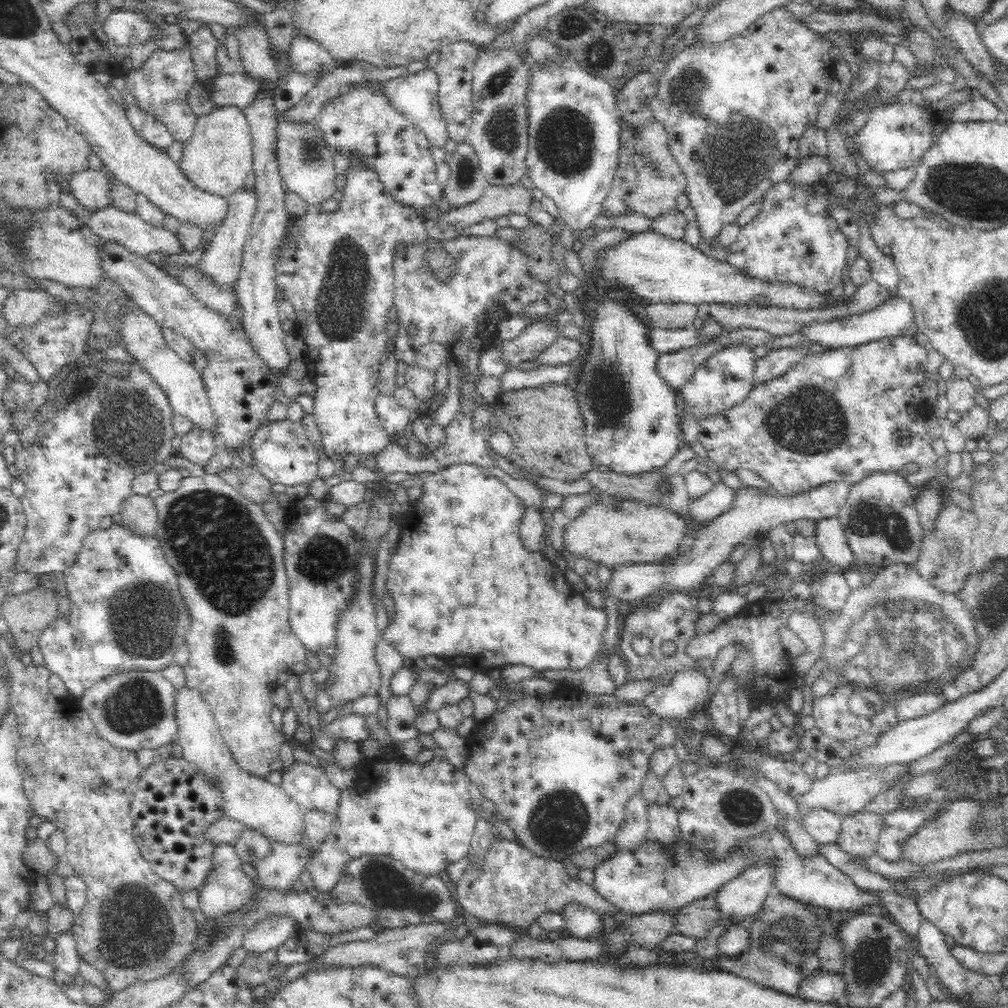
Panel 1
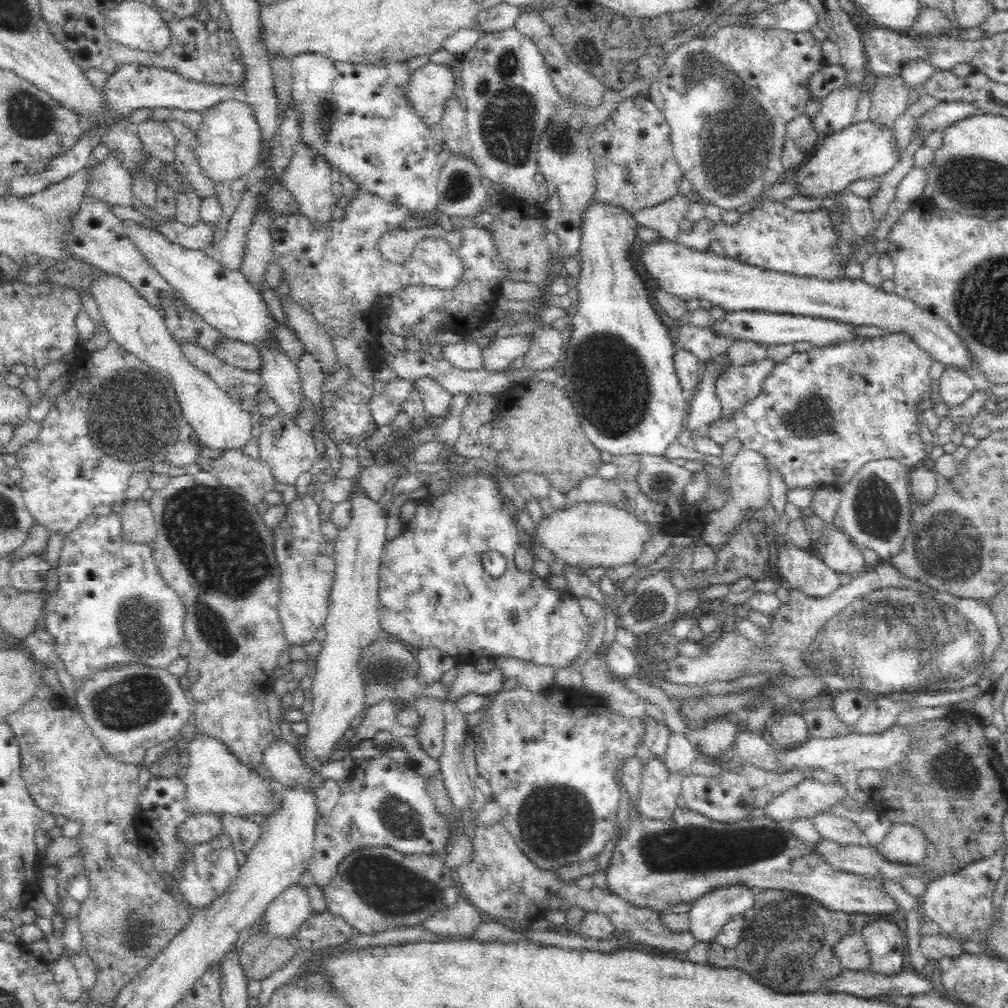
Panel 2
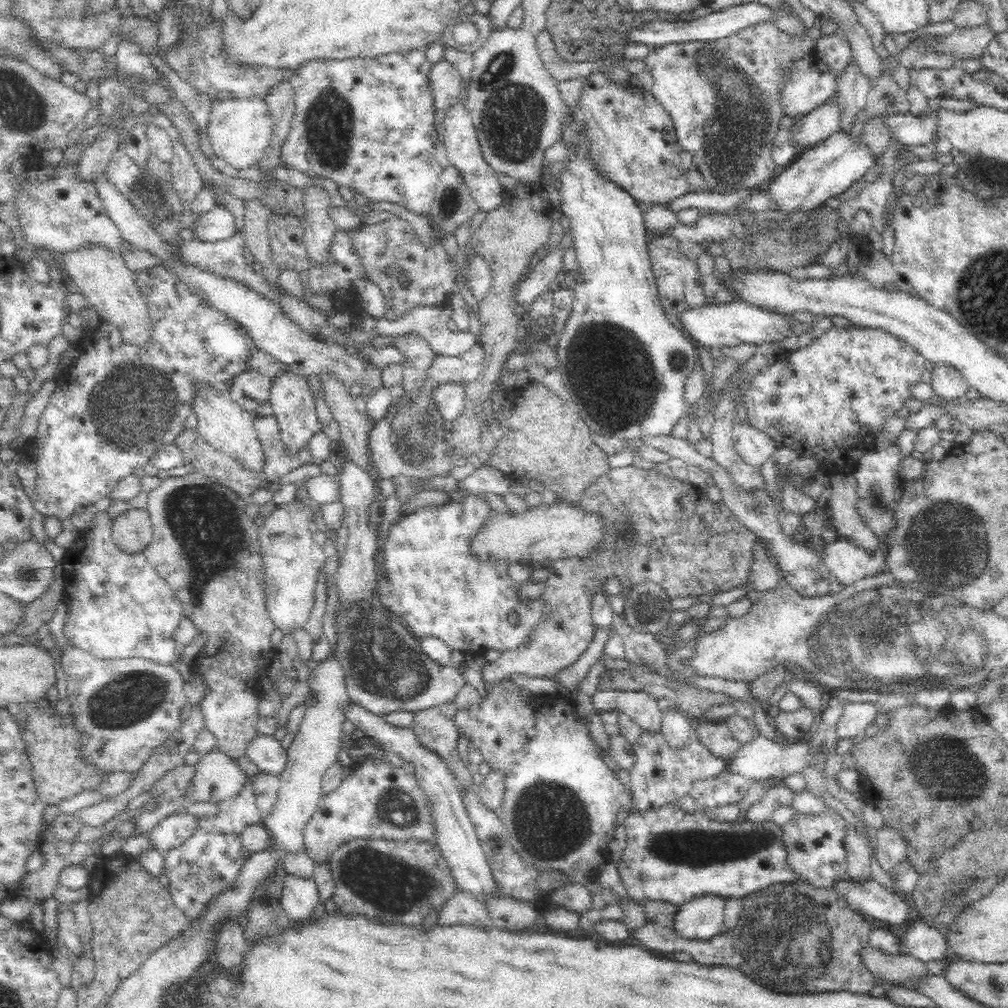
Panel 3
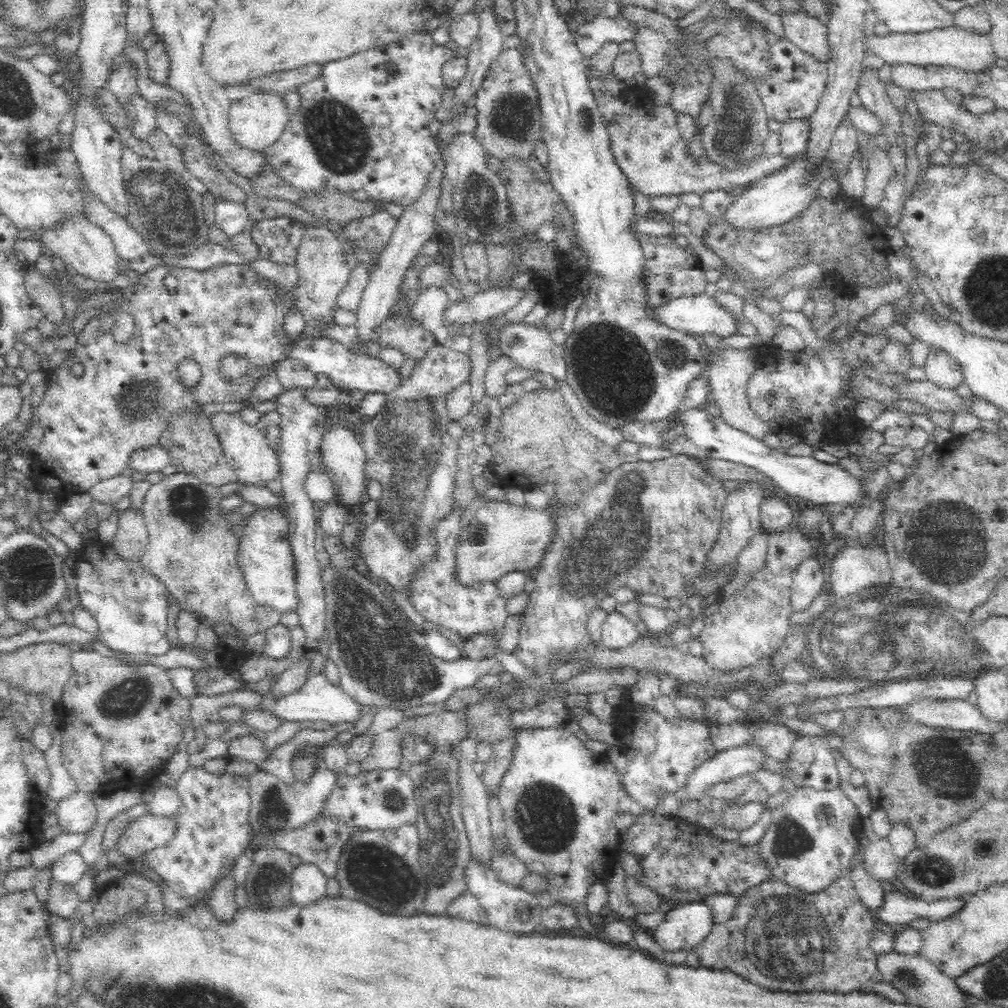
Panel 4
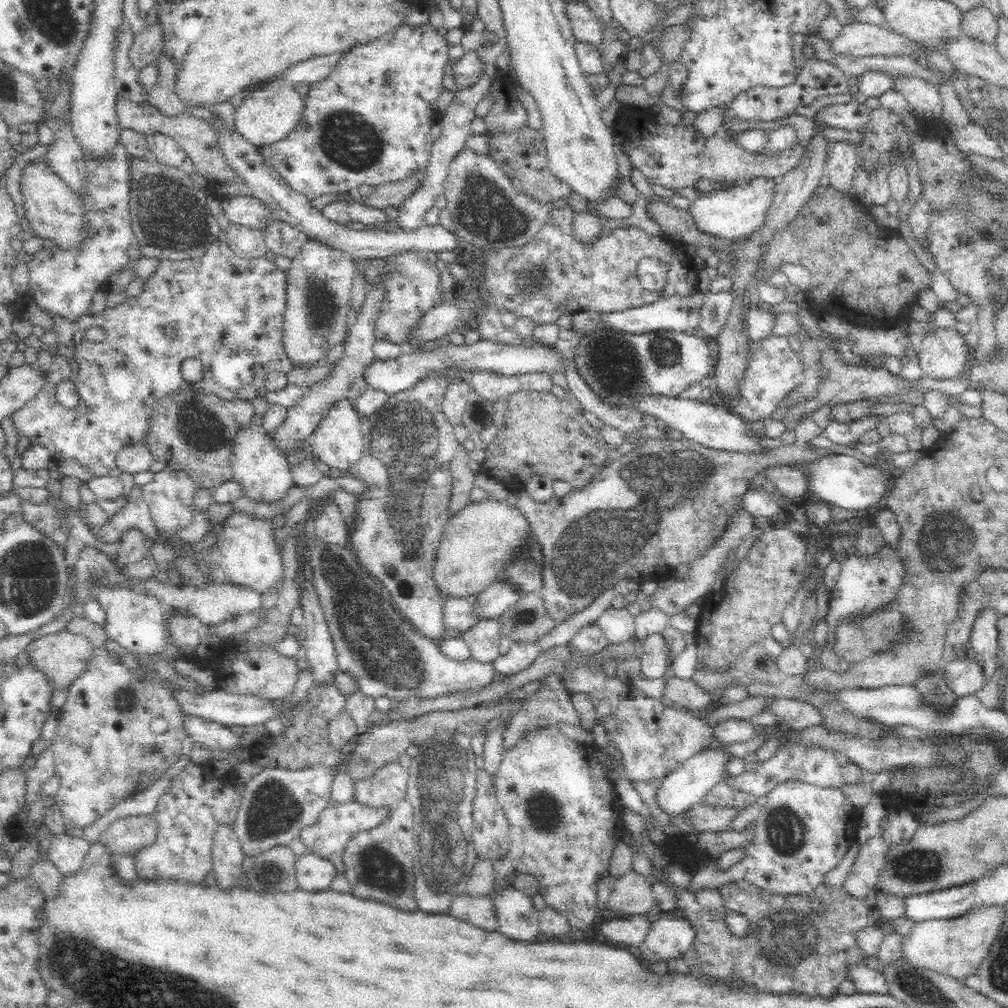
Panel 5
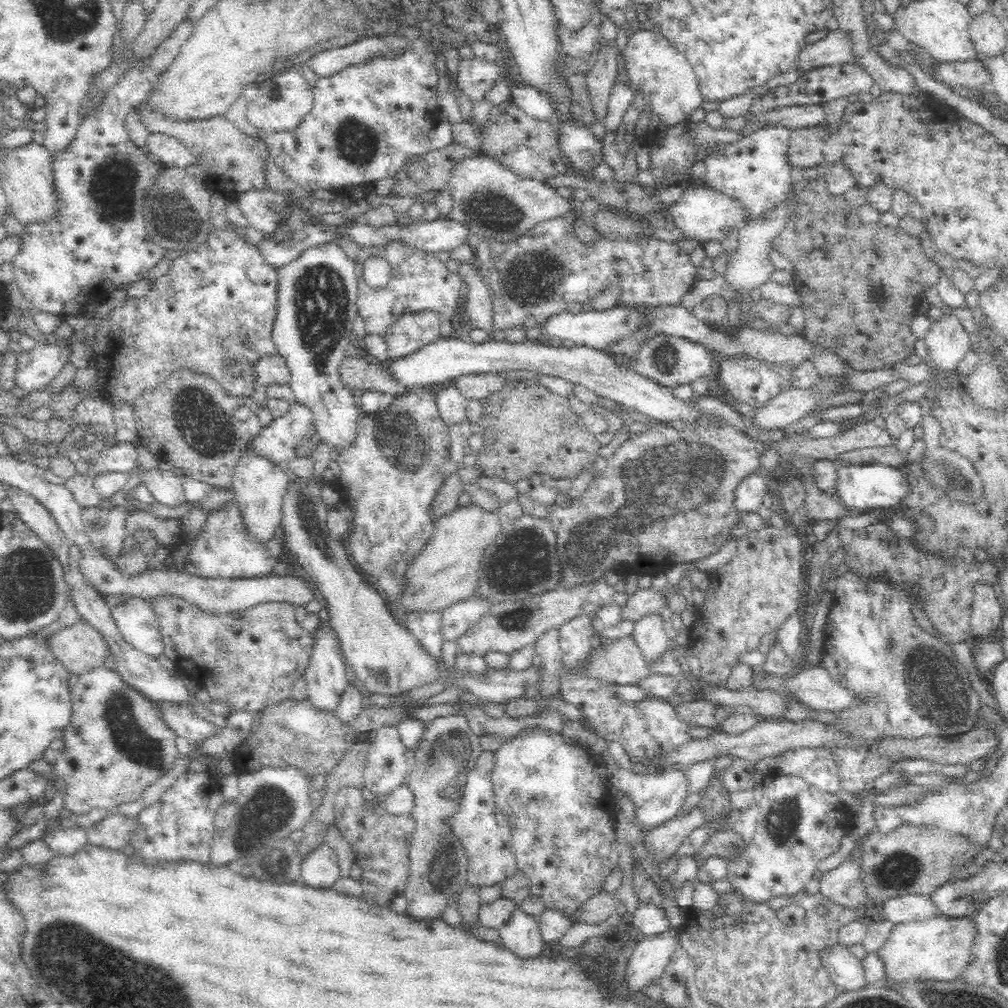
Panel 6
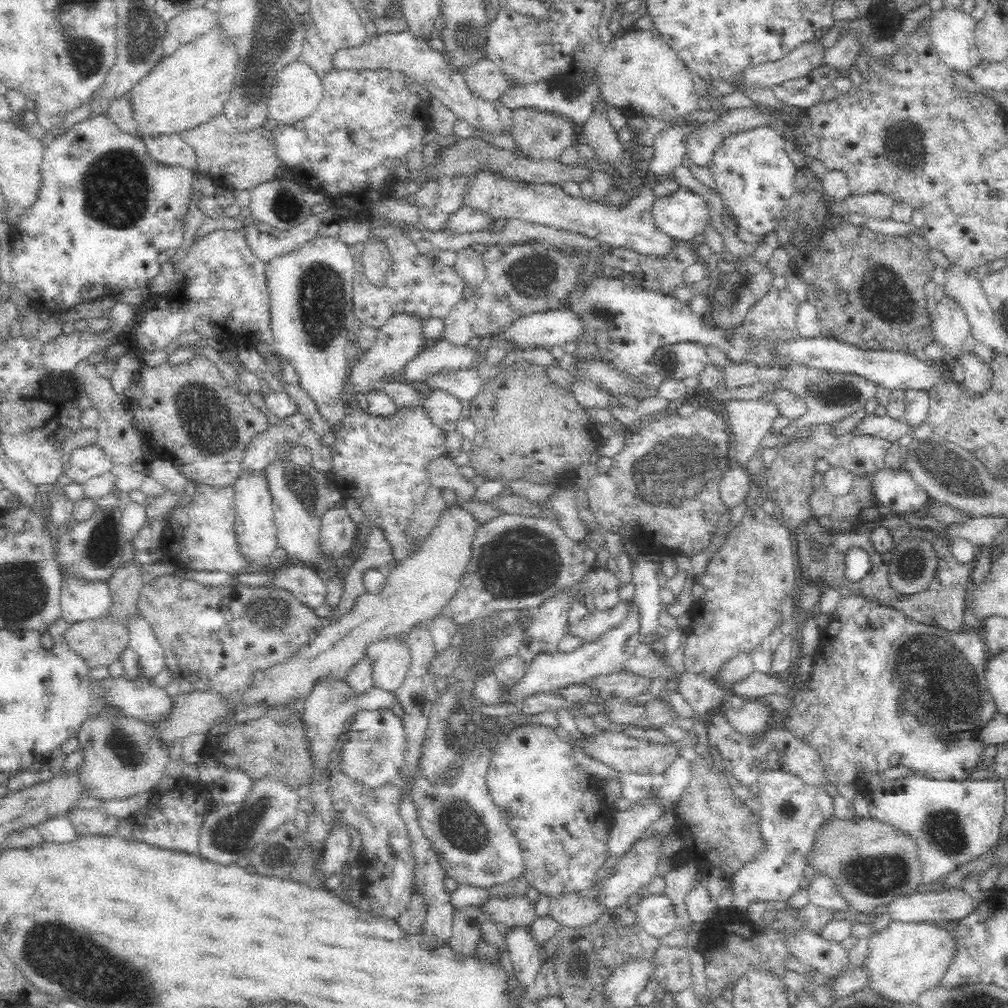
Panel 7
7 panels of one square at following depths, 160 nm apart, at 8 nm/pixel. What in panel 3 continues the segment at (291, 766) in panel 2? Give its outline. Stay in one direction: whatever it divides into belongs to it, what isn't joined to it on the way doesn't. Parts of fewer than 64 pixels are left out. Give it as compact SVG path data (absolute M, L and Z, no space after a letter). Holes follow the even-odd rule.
M257 734L246 742L244 756L248 756L259 771L278 776L285 766L287 753L272 735Z

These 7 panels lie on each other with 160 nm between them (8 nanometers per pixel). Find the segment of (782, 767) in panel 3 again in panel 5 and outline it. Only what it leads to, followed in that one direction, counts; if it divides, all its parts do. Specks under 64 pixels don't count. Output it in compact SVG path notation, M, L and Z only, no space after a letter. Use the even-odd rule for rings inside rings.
M704 748L690 758L686 758L678 763L676 768L670 768L662 778L658 779L660 784L655 783L656 792L653 798L656 798L656 806L668 814L668 816L678 816L690 806L703 800L714 784L721 780L725 772L726 756L730 755L726 750L720 748Z

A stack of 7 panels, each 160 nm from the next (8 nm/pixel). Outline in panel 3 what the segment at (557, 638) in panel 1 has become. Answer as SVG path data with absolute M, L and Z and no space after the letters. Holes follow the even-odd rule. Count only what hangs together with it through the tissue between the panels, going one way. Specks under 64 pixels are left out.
M466 494L462 502L453 500L442 505L430 505L390 527L383 557L378 558L380 566L386 566L388 573L379 582L381 603L390 612L404 617L405 624L418 637L431 634L447 642L452 650L465 653L484 654L490 648L502 652L520 646L528 636L530 626L538 620L542 605L536 599L528 604L517 600L517 586L508 576L506 563L476 564L468 553L468 541L478 532L488 510L489 506L480 494ZM512 612L518 614L514 625L508 621Z

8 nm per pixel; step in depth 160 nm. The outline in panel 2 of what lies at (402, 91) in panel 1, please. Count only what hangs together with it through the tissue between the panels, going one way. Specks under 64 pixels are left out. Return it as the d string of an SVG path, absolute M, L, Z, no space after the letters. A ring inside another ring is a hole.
M429 62L413 72L409 97L430 127L441 122L445 104L460 90L459 74L449 65Z

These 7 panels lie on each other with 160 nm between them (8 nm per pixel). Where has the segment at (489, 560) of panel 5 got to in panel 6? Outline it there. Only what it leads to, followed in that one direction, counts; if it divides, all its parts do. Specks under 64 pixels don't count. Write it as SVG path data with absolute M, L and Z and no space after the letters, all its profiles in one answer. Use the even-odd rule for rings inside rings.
M478 504L457 506L448 515L436 521L434 531L426 544L408 562L402 574L400 592L394 598L388 597L388 611L394 619L402 624L410 613L440 613L455 602L472 597L478 580L480 556L484 548L496 537L498 530L497 516L480 509Z

